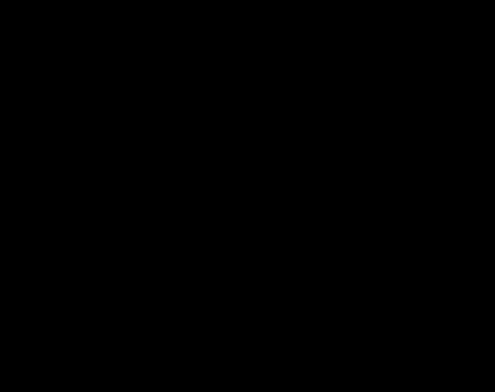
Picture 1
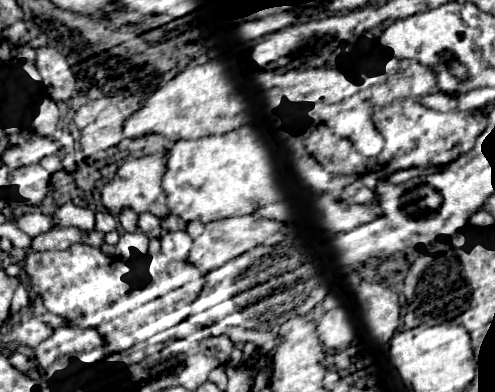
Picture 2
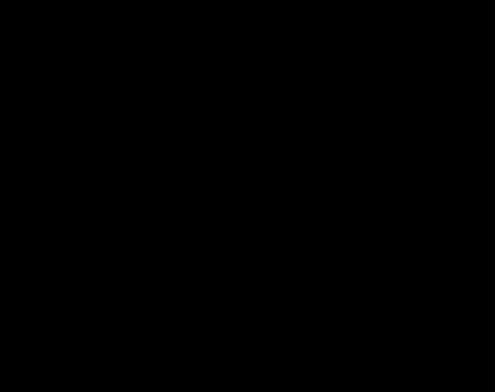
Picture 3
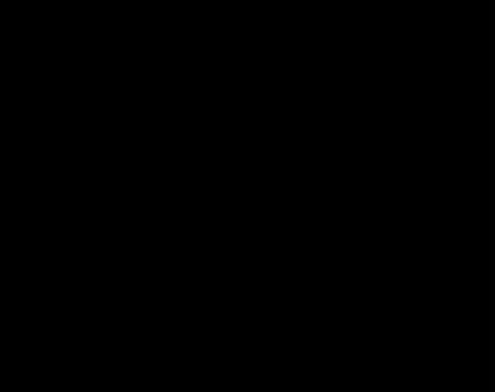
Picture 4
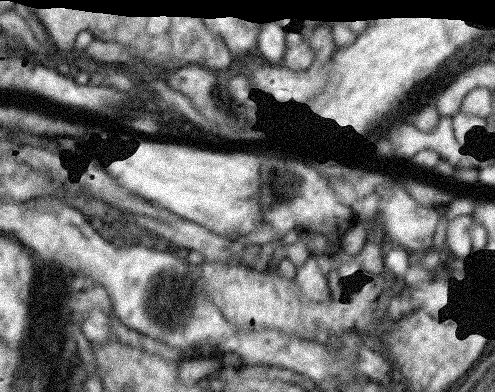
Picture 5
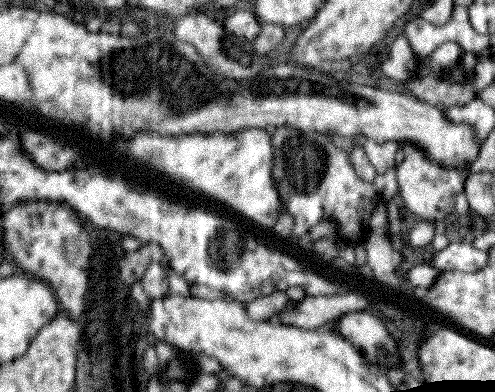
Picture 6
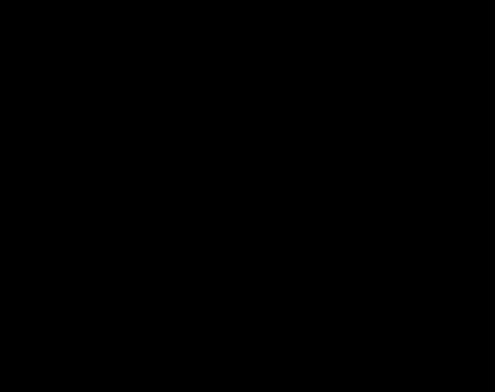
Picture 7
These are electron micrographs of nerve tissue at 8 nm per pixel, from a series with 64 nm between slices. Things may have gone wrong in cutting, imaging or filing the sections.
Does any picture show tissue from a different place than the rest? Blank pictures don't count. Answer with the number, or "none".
none

